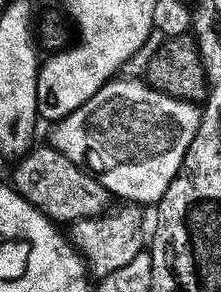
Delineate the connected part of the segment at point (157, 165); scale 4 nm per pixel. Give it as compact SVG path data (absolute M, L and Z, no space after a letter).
M145 79L110 80L84 106L64 118L53 121L49 147L55 148L68 162L76 162L95 176L111 197L139 206L157 205L164 190L176 178L184 154L202 121L197 103L169 96L156 90Z

